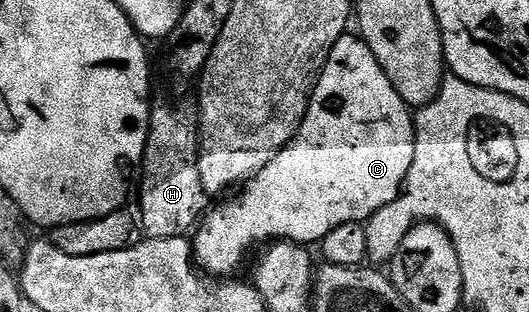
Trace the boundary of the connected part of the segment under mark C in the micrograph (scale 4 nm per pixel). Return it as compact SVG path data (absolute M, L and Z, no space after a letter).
M345 35L340 37L338 43L334 43L334 47L330 51L330 59L326 59L320 78L316 80L314 91L308 98L308 110L304 116L304 122L300 125L300 130L297 131L294 140L282 151L278 151L274 155L274 159L270 159L270 163L266 163L266 167L262 167L262 171L258 171L258 175L254 175L252 180L243 186L240 192L244 193L238 194L237 197L229 196L224 199L229 199L229 201L224 201L221 205L214 206L213 209L211 206L205 212L190 241L195 264L205 274L211 275L213 278L228 279L236 275L240 264L244 261L244 253L250 252L255 245L264 247L277 241L295 241L298 245L308 247L311 246L311 241L313 243L323 241L326 235L330 235L330 231L334 231L334 227L342 227L346 223L358 225L375 218L376 214L384 212L387 205L392 205L394 199L398 199L398 195L404 187L406 175L414 163L415 142L416 123L413 110L402 99L402 95L398 95L398 91L394 91L394 83L390 83L386 71L382 71L382 67L378 63L378 59L374 59L374 51L370 51L370 47L359 36Z

